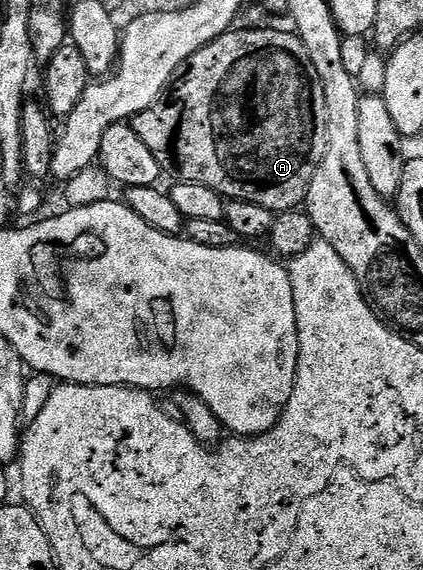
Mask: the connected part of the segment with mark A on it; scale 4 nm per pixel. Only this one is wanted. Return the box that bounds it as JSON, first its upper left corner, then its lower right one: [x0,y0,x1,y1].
[131,29,327,215]

